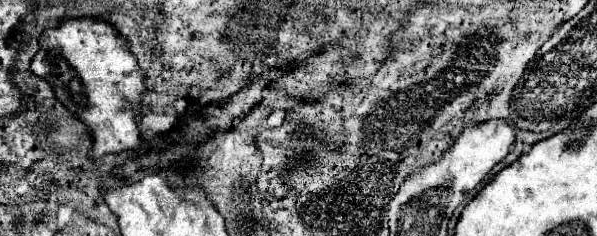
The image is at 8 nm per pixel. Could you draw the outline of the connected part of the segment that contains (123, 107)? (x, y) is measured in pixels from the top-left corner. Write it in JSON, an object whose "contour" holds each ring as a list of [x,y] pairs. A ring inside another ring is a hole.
{"contour":[[[62,17],[54,29],[46,29],[40,35],[40,49],[30,71],[48,81],[56,99],[92,131],[90,159],[142,147],[144,137],[138,119],[142,97],[148,93],[148,77],[132,55],[128,39],[116,27],[94,17]]]}

